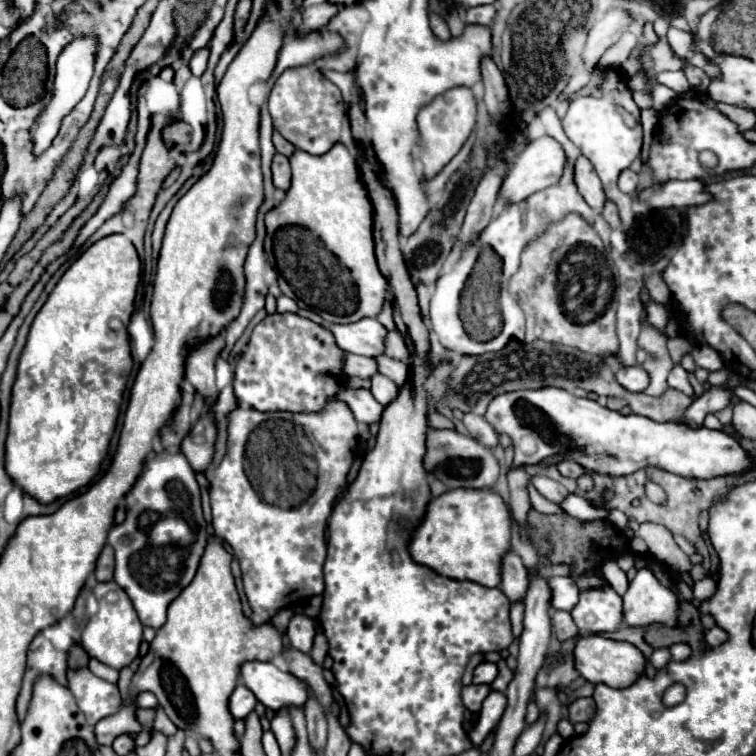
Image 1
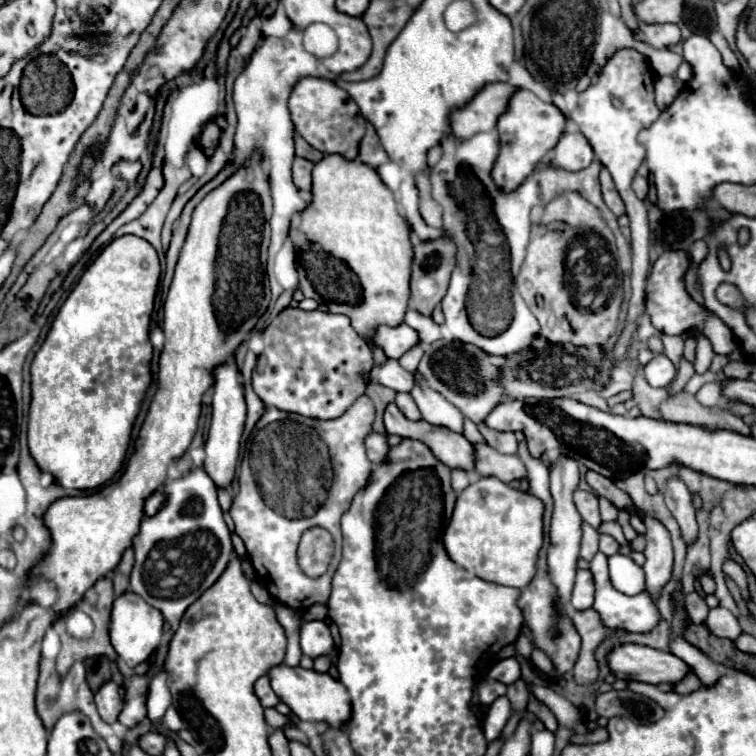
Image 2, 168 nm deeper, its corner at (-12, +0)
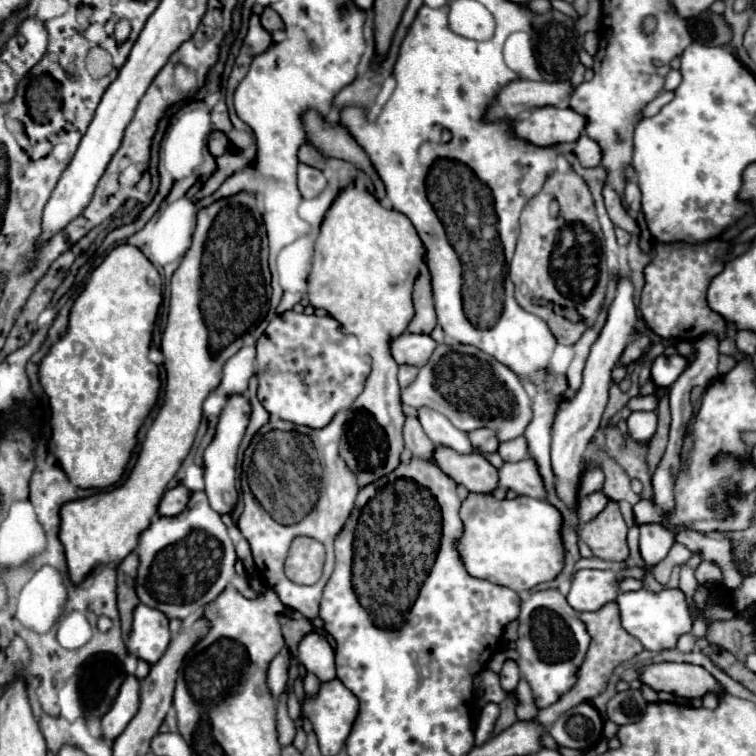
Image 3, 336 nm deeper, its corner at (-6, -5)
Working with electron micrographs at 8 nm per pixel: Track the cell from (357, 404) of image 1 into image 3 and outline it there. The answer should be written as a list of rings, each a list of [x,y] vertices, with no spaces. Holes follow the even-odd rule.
[[[436,448],[434,456],[440,470],[470,492],[492,494],[498,488],[498,468],[494,468],[482,454],[474,452],[470,456],[458,456],[458,452],[450,452],[450,448]]]

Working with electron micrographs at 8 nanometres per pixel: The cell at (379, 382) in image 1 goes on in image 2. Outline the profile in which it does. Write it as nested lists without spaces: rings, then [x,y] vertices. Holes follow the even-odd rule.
[[[398,393],[394,403],[398,405],[398,409],[400,409],[408,419],[412,419],[412,421],[422,419],[422,417],[420,417],[420,411],[418,411],[418,407],[416,407],[416,403],[414,403],[414,399],[410,397],[410,393]]]

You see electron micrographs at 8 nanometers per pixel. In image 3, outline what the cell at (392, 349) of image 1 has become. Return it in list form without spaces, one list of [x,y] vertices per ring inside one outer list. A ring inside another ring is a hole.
[[[400,366],[400,372],[398,372],[400,386],[406,388],[408,384],[412,384],[414,378],[416,378],[416,374],[418,374],[418,368],[416,366]]]

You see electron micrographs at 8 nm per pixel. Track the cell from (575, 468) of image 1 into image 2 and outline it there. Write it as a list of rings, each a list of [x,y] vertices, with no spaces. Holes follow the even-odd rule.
[[[586,471],[586,481],[588,485],[602,497],[606,497],[608,501],[612,501],[618,509],[622,507],[632,507],[632,501],[628,499],[628,495],[624,495],[624,491],[620,491],[608,477],[596,473],[596,471]]]

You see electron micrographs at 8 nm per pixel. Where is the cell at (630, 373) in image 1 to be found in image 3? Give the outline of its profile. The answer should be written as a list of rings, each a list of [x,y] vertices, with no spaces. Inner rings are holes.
[[[678,352],[672,356],[662,354],[652,364],[652,380],[656,382],[656,386],[668,388],[684,372],[686,366],[688,366],[688,360],[682,354],[678,354]]]

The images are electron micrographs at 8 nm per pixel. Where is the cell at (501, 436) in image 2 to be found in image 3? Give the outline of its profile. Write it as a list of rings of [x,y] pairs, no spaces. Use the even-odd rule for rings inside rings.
[[[518,436],[518,438],[510,440],[510,442],[500,444],[498,452],[504,458],[504,462],[520,462],[528,454],[528,442],[526,442],[524,436]]]

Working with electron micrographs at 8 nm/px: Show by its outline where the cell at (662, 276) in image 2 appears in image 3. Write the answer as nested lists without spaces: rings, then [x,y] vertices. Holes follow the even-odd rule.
[[[712,240],[700,246],[656,244],[654,252],[656,258],[646,266],[646,284],[640,302],[642,318],[650,330],[660,338],[674,338],[690,344],[708,332],[724,338],[726,322],[718,312],[710,310],[706,290],[710,280],[724,270],[724,258],[732,252],[732,244],[724,240]]]

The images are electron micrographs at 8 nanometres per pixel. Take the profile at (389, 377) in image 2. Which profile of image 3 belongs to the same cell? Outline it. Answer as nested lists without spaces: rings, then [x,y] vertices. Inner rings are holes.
[[[464,344],[436,346],[428,364],[420,368],[418,378],[406,390],[402,390],[402,402],[416,410],[420,408],[418,420],[436,446],[452,448],[458,454],[474,452],[466,434],[474,428],[492,428],[500,442],[508,442],[522,436],[532,420],[530,398],[520,384],[520,378],[494,356]]]

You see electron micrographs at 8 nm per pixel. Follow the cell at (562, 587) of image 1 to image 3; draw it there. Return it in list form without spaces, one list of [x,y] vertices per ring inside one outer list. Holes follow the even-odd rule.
[[[640,566],[608,568],[608,570],[578,570],[572,578],[568,604],[576,612],[590,612],[616,600],[620,594],[618,582],[622,578],[642,578],[646,574]]]

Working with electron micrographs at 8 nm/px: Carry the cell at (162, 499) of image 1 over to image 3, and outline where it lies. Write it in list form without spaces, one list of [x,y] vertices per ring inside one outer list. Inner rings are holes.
[[[194,492],[188,506],[176,516],[158,516],[140,534],[140,568],[136,594],[140,602],[158,608],[168,618],[186,620],[226,588],[236,574],[236,552],[218,512],[214,512],[204,492]]]

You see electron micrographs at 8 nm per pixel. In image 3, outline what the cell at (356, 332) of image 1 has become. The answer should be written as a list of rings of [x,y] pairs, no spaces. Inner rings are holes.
[[[404,332],[400,338],[392,340],[390,352],[398,364],[410,364],[410,366],[422,366],[432,356],[436,348],[436,342],[426,334],[410,334]]]

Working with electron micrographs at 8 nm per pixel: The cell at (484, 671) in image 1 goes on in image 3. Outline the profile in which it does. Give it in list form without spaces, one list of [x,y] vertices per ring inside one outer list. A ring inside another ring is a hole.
[[[506,660],[506,662],[504,662],[504,668],[502,668],[502,672],[500,672],[500,684],[502,684],[502,688],[504,688],[504,690],[510,688],[510,692],[512,692],[512,690],[516,688],[518,680],[520,680],[518,664],[516,664],[514,660]]]

